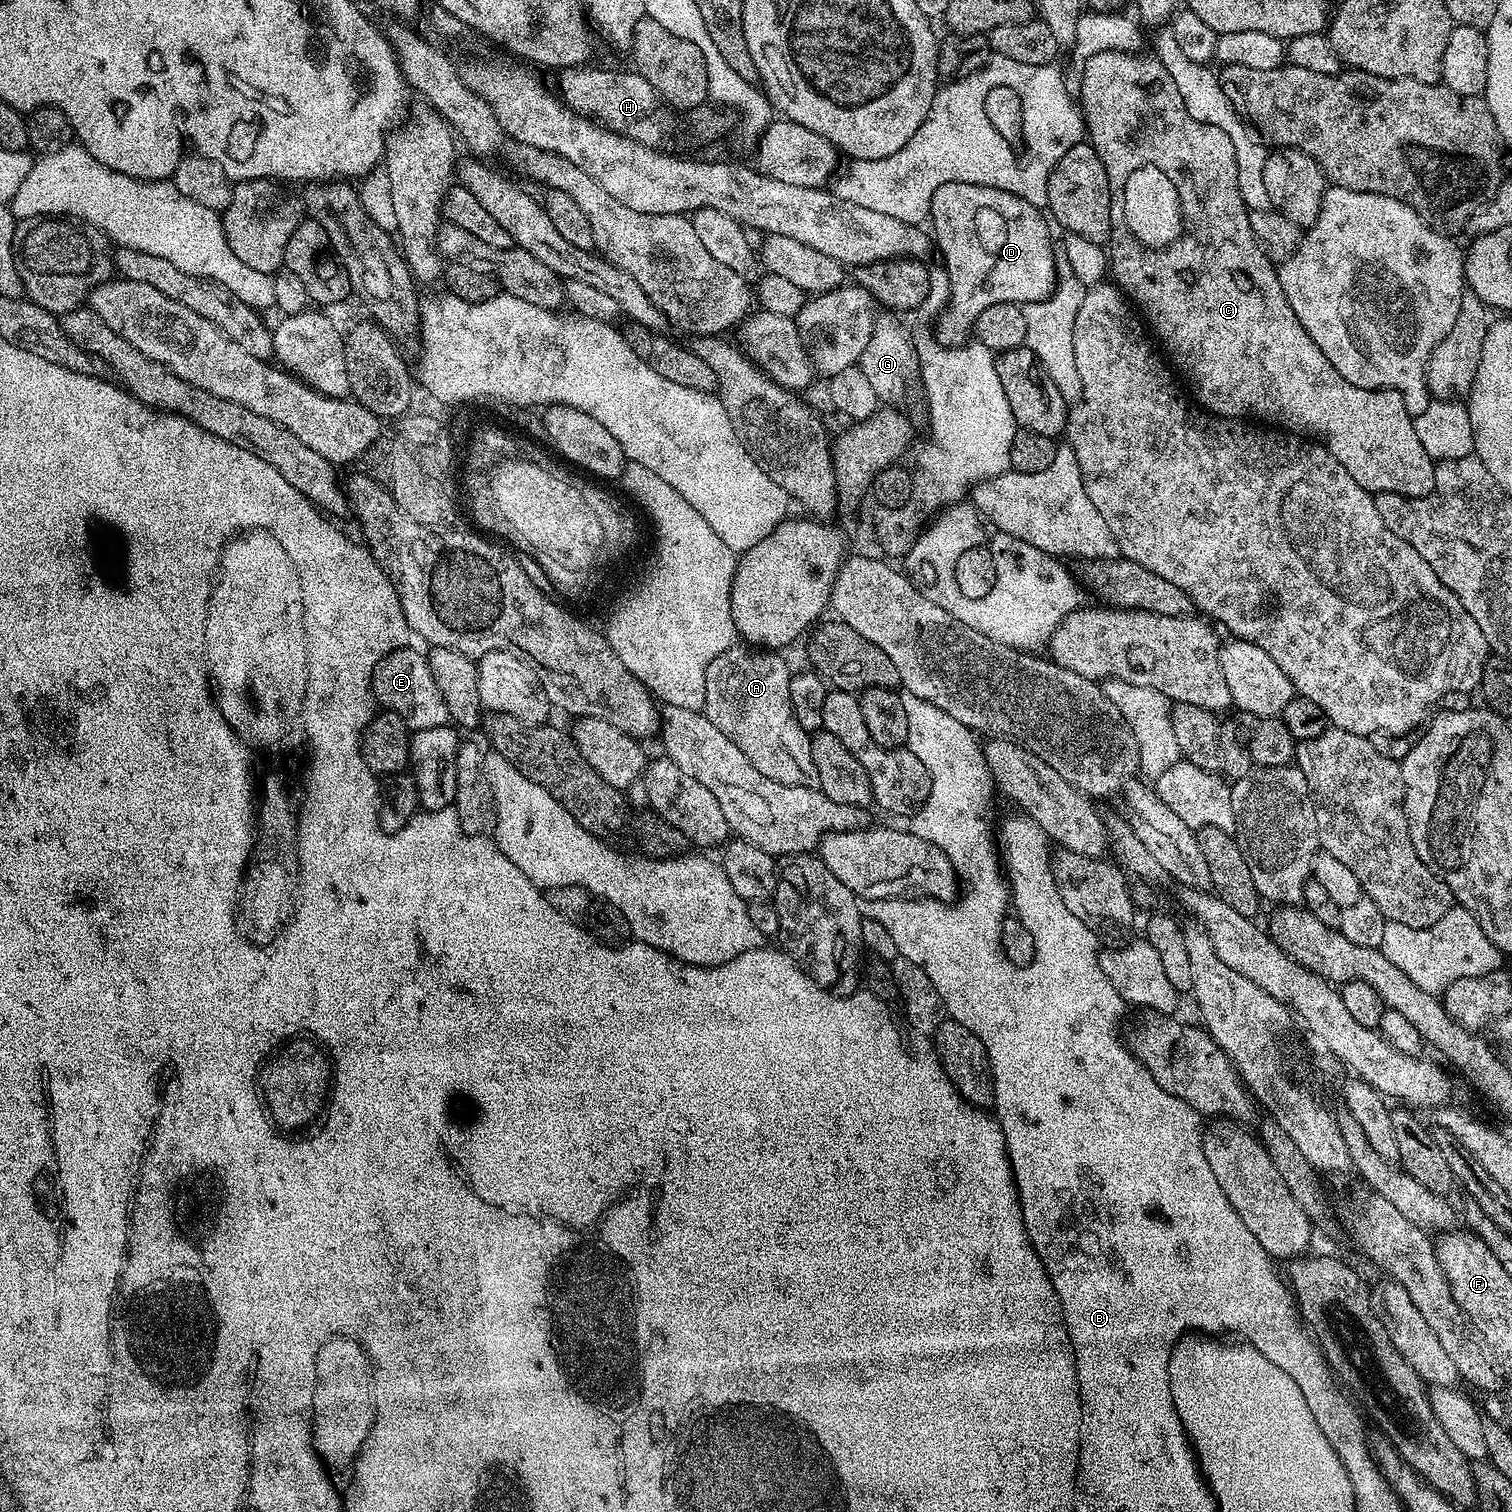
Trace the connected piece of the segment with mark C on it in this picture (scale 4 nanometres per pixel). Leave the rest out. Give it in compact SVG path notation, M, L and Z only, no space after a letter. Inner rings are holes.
M1099 52L1082 65L1080 74L1078 107L1084 117L1086 140L1098 154L1102 166L1106 166L1106 178L1110 182L1112 195L1110 276L1116 287L1129 301L1135 304L1136 300L1135 307L1139 309L1142 316L1144 311L1143 319L1147 321L1150 328L1152 323L1153 333L1156 331L1160 335L1165 348L1163 351L1167 353L1170 360L1172 355L1171 363L1175 371L1181 377L1184 375L1192 383L1192 388L1196 391L1194 400L1199 407L1211 412L1213 416L1255 418L1285 433L1295 434L1301 438L1311 438L1323 444L1330 450L1330 454L1334 454L1334 458L1338 458L1338 462L1342 462L1342 466L1346 466L1350 478L1354 478L1354 482L1358 482L1358 486L1362 486L1367 492L1373 494L1393 492L1409 498L1429 496L1434 490L1436 464L1432 456L1426 454L1426 450L1422 450L1422 442L1418 442L1416 422L1406 410L1406 402L1402 394L1393 388L1369 390L1346 382L1346 378L1342 378L1342 374L1338 374L1338 370L1330 366L1326 354L1322 354L1322 350L1314 346L1314 338L1310 338L1310 334L1302 330L1294 310L1290 310L1290 302L1286 302L1286 294L1282 294L1282 282L1277 265L1261 250L1250 230L1249 209L1244 207L1244 199L1238 190L1238 162L1234 158L1234 142L1230 142L1230 134L1222 134L1218 126L1210 126L1206 122L1198 122L1190 118L1186 110L1186 102L1182 102L1182 94L1178 94L1178 86L1174 86L1174 78L1166 74L1166 66L1162 66L1162 62L1154 54L1140 55L1136 52Z

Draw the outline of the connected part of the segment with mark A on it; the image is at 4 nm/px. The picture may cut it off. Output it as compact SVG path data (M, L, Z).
M733 646L718 654L710 666L706 666L706 690L704 691L703 713L750 758L750 762L766 778L782 782L786 786L806 786L815 788L818 785L818 770L814 767L812 738L804 731L798 718L792 716L790 706L790 678L792 672L776 650L761 650L755 646Z

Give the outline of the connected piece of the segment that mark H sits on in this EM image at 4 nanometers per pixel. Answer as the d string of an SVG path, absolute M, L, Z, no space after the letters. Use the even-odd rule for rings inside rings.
M581 66L566 68L559 73L558 95L573 112L589 117L611 132L622 134L634 142L642 142L651 148L663 145L668 132L668 120L664 117L665 105L656 91L635 70L611 72L608 68Z

